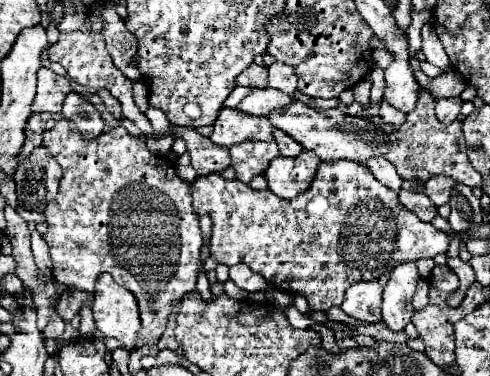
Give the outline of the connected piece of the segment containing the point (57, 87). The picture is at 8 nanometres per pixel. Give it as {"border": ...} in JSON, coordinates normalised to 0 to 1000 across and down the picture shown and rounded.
{"border":[[[82,184],[78,189],[78,242],[65,274],[65,295],[102,295],[102,301],[122,301],[131,258],[143,247],[143,221],[135,205],[122,205],[106,194],[102,184]]]}

